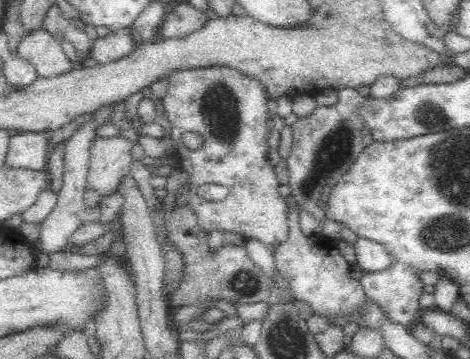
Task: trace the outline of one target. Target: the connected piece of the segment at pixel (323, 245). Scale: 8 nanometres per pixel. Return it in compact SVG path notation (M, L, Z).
M289 208L288 232L284 242L272 247L272 258L278 275L295 300L307 303L313 313L330 319L339 312L345 314L365 296L362 286L349 277L350 264L340 255L336 242L325 235L308 235L301 231L297 209Z

